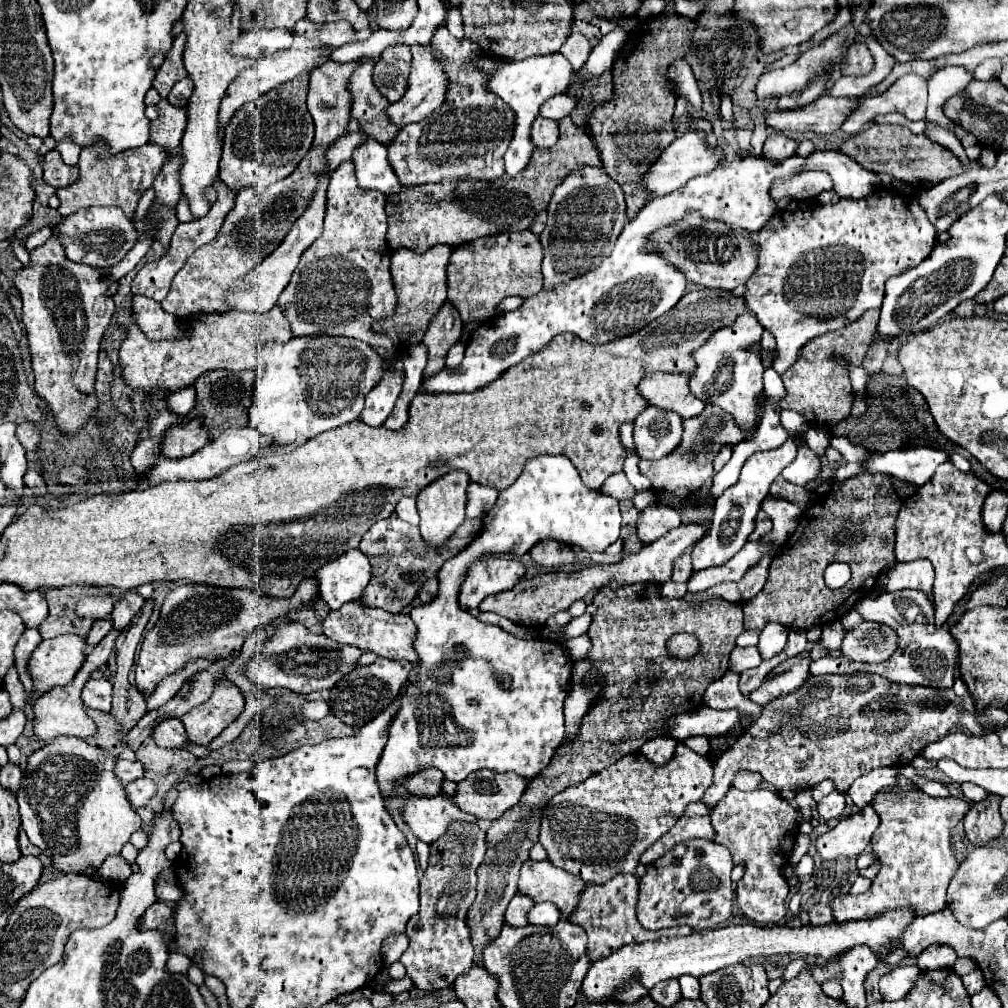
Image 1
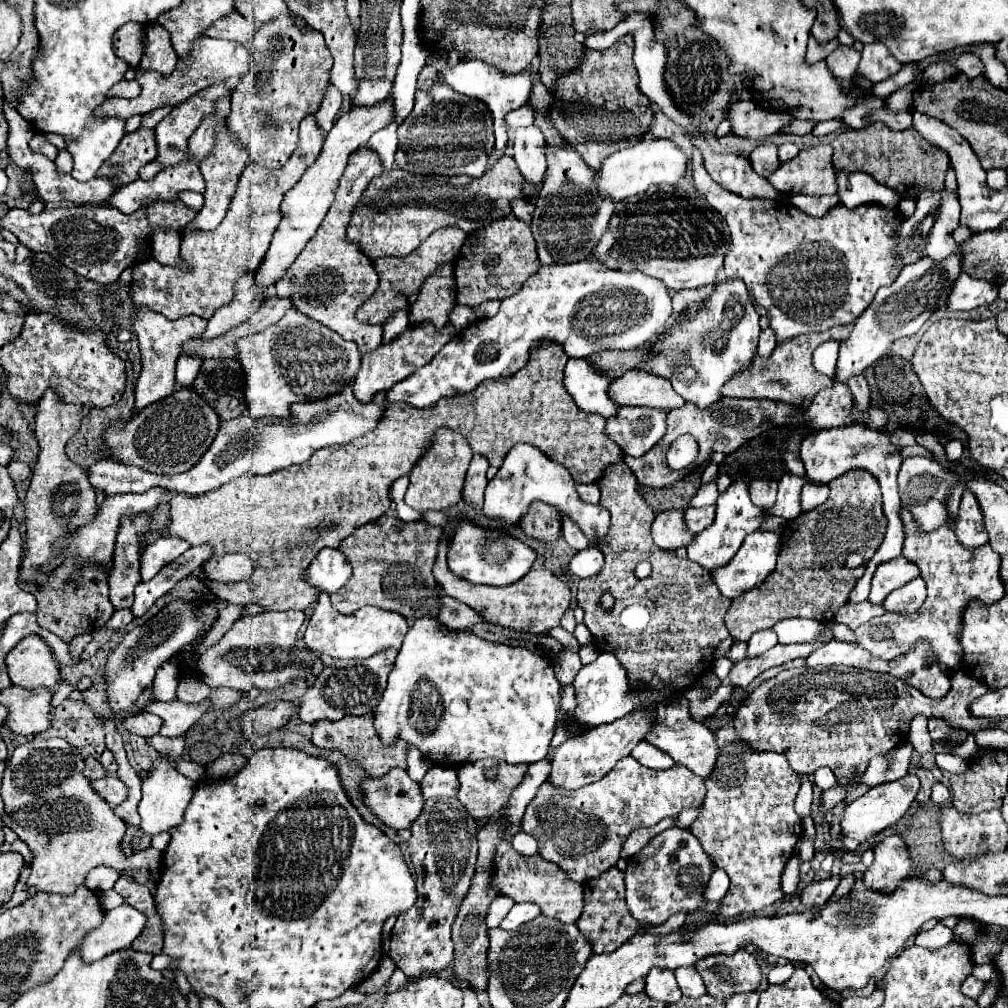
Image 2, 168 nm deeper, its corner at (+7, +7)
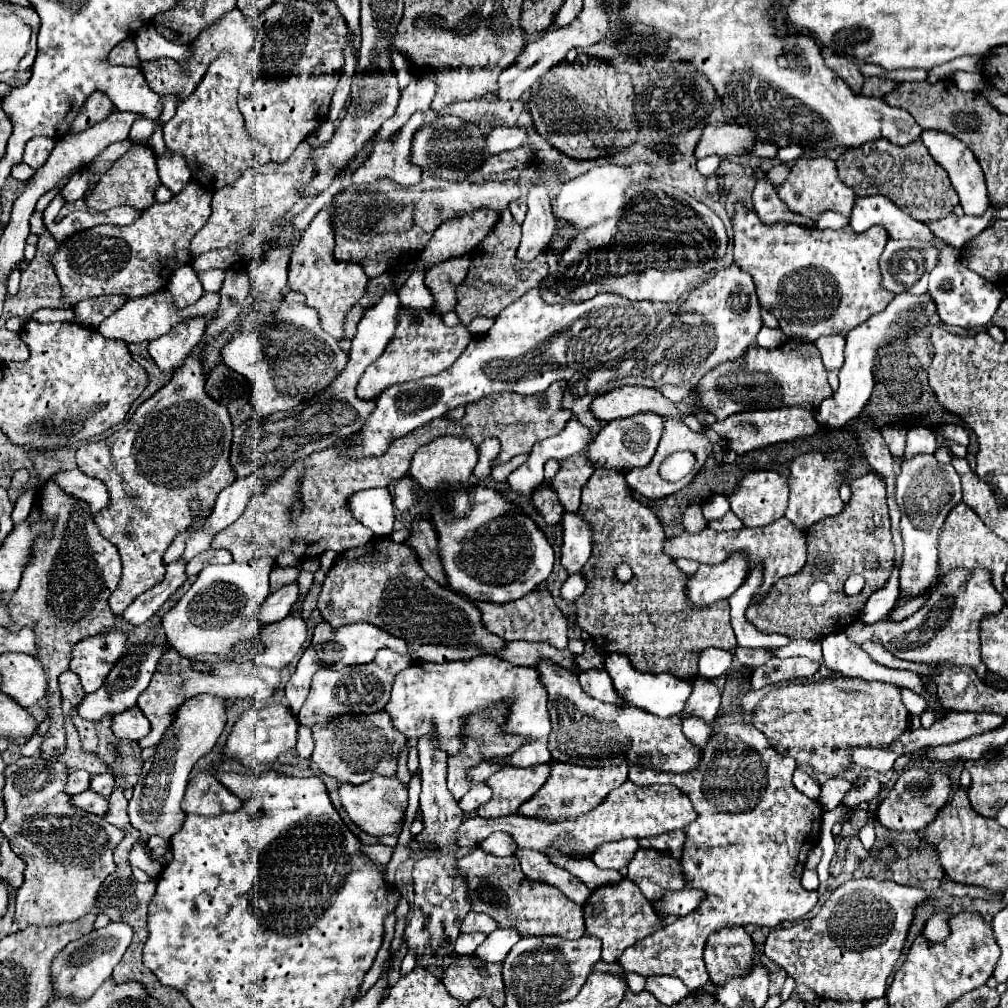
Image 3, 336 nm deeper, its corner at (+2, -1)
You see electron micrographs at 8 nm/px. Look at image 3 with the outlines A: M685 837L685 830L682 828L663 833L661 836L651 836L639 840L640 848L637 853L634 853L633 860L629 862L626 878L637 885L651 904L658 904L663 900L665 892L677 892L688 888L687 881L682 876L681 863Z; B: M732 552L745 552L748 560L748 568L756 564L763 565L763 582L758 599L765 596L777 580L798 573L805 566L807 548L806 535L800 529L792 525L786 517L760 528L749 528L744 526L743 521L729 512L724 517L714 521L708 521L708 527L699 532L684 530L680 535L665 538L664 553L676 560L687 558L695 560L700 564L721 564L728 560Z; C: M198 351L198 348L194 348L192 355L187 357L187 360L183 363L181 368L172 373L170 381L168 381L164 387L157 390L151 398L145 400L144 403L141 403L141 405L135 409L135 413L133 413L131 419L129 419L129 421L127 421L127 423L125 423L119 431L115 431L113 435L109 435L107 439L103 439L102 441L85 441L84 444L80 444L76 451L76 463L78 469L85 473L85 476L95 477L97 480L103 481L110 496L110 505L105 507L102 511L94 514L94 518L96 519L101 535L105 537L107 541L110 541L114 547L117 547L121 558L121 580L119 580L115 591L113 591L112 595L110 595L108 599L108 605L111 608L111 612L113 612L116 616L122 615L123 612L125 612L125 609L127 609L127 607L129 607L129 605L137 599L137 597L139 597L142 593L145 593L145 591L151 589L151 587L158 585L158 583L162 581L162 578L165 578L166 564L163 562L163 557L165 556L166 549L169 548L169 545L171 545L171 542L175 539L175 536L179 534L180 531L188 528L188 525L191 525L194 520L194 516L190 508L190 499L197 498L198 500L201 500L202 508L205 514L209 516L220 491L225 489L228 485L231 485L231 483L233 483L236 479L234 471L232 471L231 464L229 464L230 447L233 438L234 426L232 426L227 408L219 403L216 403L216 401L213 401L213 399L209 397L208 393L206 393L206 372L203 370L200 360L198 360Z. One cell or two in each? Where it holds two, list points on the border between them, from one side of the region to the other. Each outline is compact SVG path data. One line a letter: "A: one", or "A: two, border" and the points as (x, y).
A: two, border (640, 848), (657, 848), (665, 850), (677, 858), (681, 858)
B: two, border (708, 526), (718, 531), (744, 526)
C: one

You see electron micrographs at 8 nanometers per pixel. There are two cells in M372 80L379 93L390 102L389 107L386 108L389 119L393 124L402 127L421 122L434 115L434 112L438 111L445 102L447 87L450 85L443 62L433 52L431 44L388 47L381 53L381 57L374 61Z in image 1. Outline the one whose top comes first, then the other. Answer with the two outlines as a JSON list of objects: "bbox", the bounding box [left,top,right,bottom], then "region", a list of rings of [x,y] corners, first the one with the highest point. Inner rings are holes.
[{"bbox":[386,44,450,126],"region":[[[417,44],[410,46],[412,52],[412,63],[405,95],[398,102],[390,103],[386,108],[386,114],[393,124],[407,126],[415,122],[421,122],[434,115],[439,107],[445,102],[447,96],[447,87],[450,85],[450,79],[446,75],[446,69],[443,68],[443,62],[438,55],[433,52],[431,44]]]},{"bbox":[373,45,412,102],"region":[[[407,45],[390,46],[374,61],[373,84],[388,102],[398,102],[405,95],[411,63],[412,52]]]}]

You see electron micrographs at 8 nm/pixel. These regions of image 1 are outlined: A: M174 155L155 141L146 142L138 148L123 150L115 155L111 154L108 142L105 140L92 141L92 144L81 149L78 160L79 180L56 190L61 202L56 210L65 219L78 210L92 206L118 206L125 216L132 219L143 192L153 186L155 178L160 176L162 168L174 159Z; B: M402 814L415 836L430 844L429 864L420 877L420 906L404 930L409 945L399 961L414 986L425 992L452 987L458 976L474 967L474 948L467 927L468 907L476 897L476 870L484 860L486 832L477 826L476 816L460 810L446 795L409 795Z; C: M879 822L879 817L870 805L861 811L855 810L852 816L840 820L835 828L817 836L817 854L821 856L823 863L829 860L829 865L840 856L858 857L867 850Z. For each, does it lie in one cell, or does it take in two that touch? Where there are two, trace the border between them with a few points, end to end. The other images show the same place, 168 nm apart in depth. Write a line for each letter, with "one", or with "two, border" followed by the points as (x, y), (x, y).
A: one
B: two, border (476, 823), (456, 822), (443, 837), (437, 839), (431, 845)
C: one

